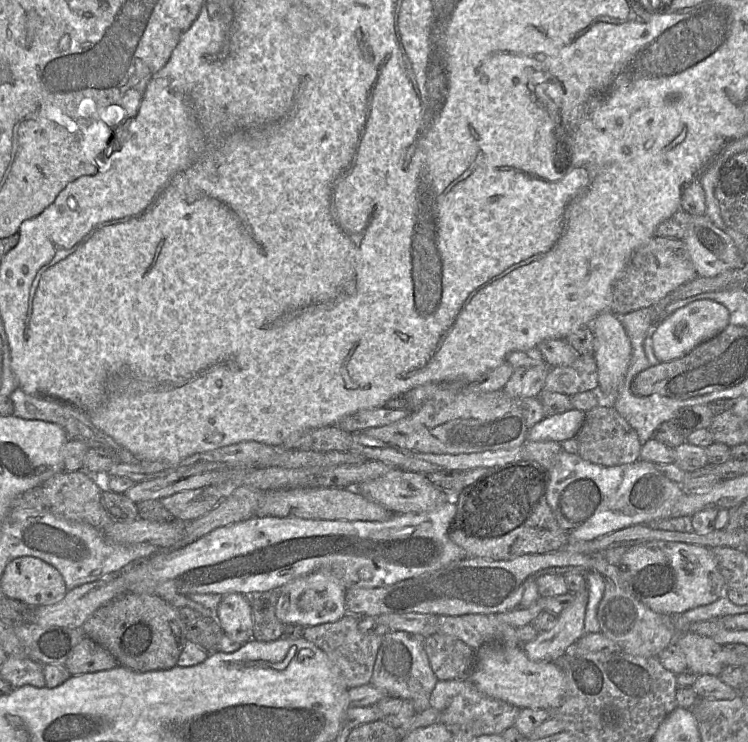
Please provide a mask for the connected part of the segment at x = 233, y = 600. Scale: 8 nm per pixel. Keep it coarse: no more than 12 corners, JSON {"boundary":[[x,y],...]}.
{"boundary":[[242,593],[223,596],[218,622],[229,638],[253,639],[253,613]]}

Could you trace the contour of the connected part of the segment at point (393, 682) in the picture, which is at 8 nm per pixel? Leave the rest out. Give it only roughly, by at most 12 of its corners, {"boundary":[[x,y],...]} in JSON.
{"boundary":[[382,635],[370,683],[430,707],[437,683],[424,637]]}

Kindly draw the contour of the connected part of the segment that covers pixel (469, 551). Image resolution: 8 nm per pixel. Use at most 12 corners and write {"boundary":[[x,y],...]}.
{"boundary":[[532,460],[458,495],[449,537],[508,560],[569,541]]}

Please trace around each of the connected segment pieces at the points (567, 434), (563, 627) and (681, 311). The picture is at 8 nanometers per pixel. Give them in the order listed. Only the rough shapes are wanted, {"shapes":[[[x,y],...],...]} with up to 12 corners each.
{"shapes":[[[571,409],[545,417],[527,441],[561,443],[576,437],[585,414]],[[587,588],[555,625],[521,644],[534,661],[562,656],[584,632]],[[709,299],[675,310],[650,333],[663,363],[686,355],[729,325]]]}

